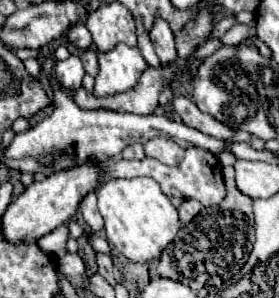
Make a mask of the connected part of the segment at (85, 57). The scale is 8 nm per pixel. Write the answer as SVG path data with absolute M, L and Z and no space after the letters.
M88 49L88 51L84 51L84 53L80 55L80 59L82 59L82 63L84 63L86 73L92 75L92 77L96 77L96 75L98 75L98 53L92 51L92 49Z

